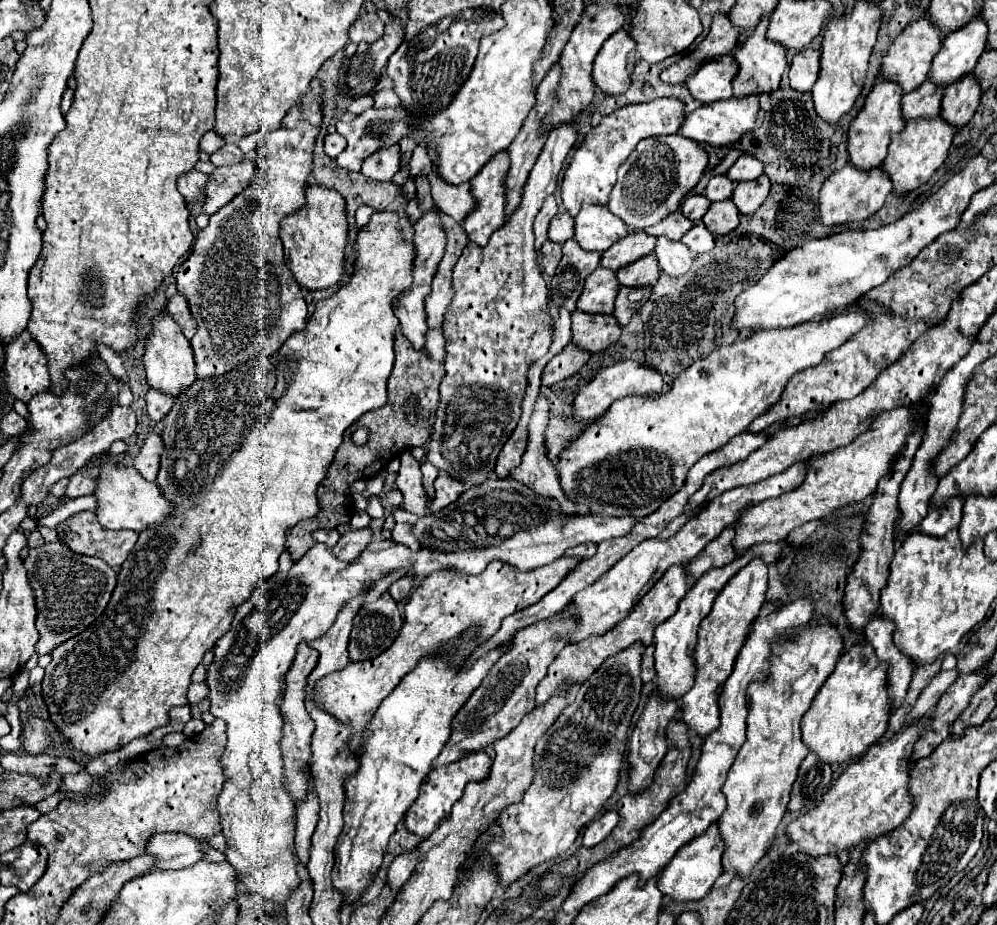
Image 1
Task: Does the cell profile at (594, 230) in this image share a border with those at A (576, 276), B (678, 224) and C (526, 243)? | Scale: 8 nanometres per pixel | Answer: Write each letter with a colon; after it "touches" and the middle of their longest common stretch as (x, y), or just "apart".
A: touches (585, 248)
B: apart
C: apart

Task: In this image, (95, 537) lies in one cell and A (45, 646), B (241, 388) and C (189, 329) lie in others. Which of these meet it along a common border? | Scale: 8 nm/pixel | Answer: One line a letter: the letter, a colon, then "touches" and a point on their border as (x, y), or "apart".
A: touches (87, 554)
B: touches (130, 551)
C: apart

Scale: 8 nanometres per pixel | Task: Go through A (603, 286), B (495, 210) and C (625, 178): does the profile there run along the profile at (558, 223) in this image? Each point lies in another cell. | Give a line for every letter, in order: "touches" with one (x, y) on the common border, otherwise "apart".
A: apart
B: apart
C: apart

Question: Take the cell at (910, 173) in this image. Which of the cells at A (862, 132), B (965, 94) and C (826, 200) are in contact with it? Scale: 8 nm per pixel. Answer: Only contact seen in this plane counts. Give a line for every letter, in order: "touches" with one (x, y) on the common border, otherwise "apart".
A: touches (890, 143)
B: touches (948, 122)
C: touches (888, 177)

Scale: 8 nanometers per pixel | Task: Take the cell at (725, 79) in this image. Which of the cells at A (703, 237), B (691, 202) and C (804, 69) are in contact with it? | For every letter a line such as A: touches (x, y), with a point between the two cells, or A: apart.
A: apart
B: apart
C: apart

